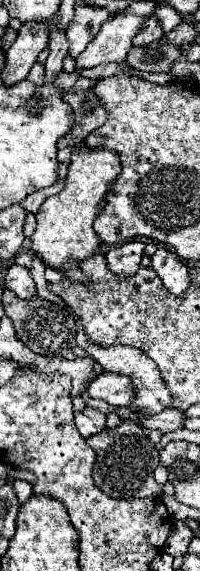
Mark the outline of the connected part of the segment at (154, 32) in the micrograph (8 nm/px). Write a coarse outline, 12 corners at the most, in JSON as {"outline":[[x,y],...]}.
{"outline":[[158,18],[146,20],[134,36],[134,46],[146,46],[164,36]]}

